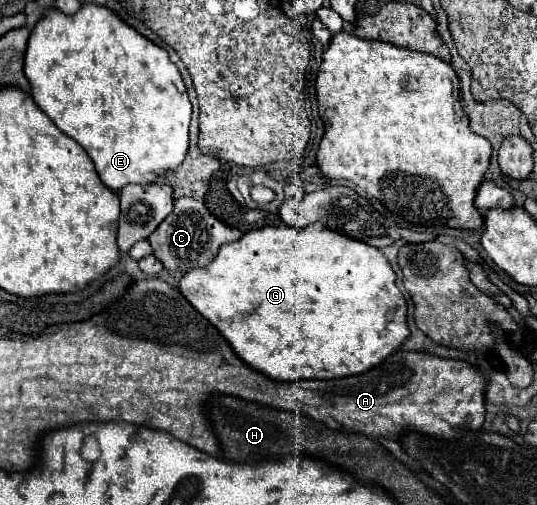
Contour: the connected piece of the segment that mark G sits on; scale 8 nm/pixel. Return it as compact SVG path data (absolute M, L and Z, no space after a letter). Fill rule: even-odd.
M281 224L281 226L265 226L261 230L251 230L245 236L241 236L237 242L223 244L223 248L219 248L217 256L207 266L185 272L179 280L179 292L185 296L185 300L189 300L189 304L193 304L193 308L199 314L203 314L205 320L209 320L223 334L223 338L233 348L233 352L237 356L241 356L241 360L245 360L245 364L249 368L259 370L261 374L265 374L267 378L277 380L277 382L311 380L311 378L333 380L333 378L363 374L363 372L371 370L375 364L379 364L381 360L385 360L409 336L407 318L405 318L407 304L405 304L403 294L395 286L395 272L389 266L387 258L377 248L371 248L369 244L363 244L359 240L353 240L339 232L333 232L333 230L325 228L323 224L313 224L307 228L295 228L295 226Z

